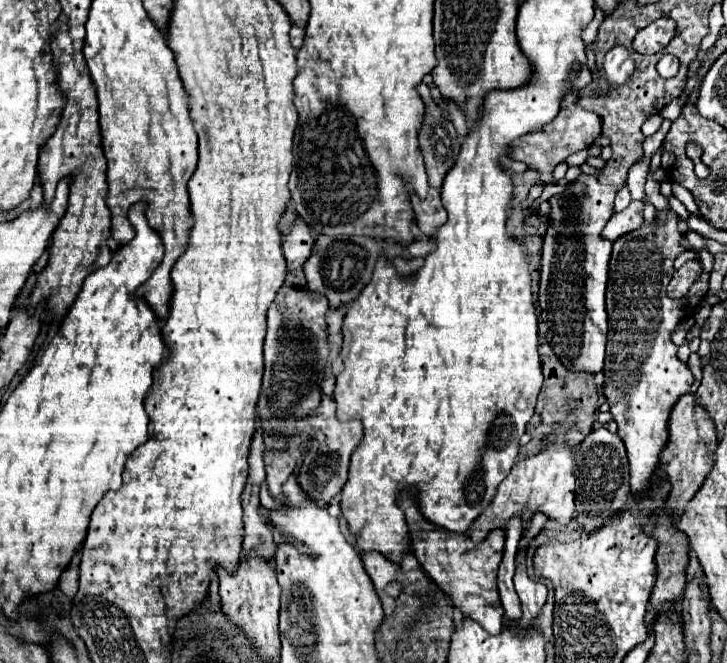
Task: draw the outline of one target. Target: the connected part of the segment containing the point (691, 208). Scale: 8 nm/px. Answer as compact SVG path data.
M673 183L673 195L687 207L687 211L689 213L699 213L699 209L695 207L695 201L693 201L693 195L687 191L687 189L683 189L683 187L679 187L679 183Z

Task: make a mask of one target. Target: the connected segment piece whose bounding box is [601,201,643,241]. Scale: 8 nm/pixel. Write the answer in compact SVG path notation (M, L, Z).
M631 201L627 209L613 213L605 229L601 231L603 239L617 241L621 235L627 235L643 225L643 201Z

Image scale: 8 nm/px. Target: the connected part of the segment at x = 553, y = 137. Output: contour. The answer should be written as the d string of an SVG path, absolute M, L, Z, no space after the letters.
M569 91L563 99L561 99L561 109L559 109L559 115L547 123L543 127L543 131L531 131L523 137L519 137L511 149L509 149L509 157L515 159L515 161L523 161L527 163L529 169L533 171L539 171L539 181L541 183L557 183L553 179L553 169L557 163L565 161L569 155L577 153L577 151L583 151L587 149L599 135L601 135L601 119L599 115L591 113L591 111L585 111L579 103L579 91Z

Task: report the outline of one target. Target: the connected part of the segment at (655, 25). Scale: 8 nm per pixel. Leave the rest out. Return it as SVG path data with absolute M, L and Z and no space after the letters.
M657 19L653 23L649 23L645 29L641 29L635 39L633 39L633 49L641 55L653 55L659 53L667 47L667 43L673 39L675 35L675 27L677 23L673 19Z

